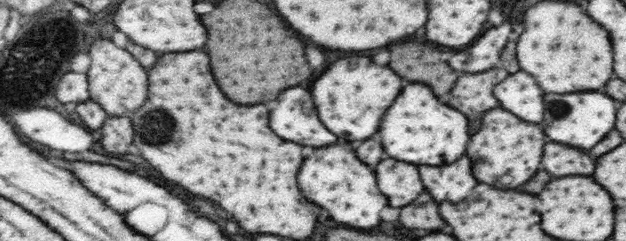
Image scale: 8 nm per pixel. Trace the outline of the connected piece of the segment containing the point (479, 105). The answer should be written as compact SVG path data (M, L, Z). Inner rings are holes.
M491 68L489 72L481 74L465 74L457 80L457 88L453 88L453 96L447 98L453 108L461 108L469 120L473 120L473 132L479 130L479 120L485 110L499 108L499 102L493 98L491 88L507 76L505 70Z

